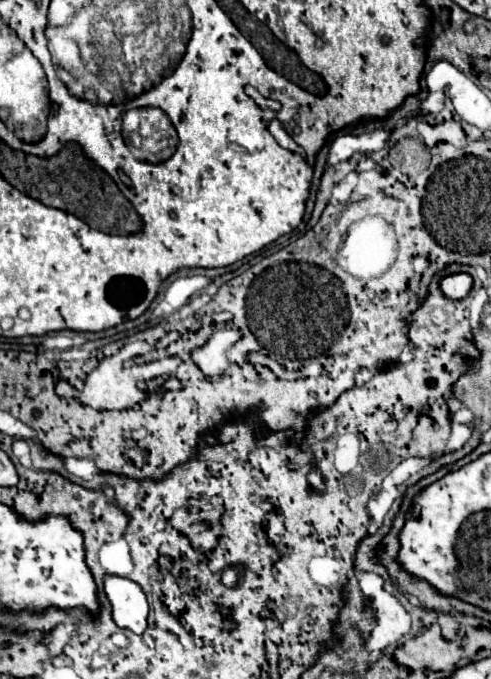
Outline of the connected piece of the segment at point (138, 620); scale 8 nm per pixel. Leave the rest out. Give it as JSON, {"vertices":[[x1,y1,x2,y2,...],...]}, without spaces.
{"vertices":[[107,575,105,593,113,605,113,619,119,627,133,633,143,633,147,629,149,605,143,589,125,577]]}

